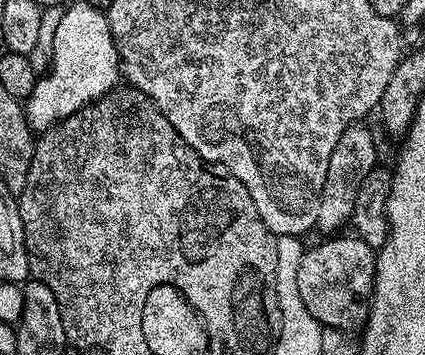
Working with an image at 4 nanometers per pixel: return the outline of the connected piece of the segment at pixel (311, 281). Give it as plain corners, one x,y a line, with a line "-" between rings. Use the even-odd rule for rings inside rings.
343,236
328,237
304,249
297,272
297,289
301,292
301,300
305,300
305,308
309,308
324,328
355,332
367,325
371,311
377,251
360,238
339,237

